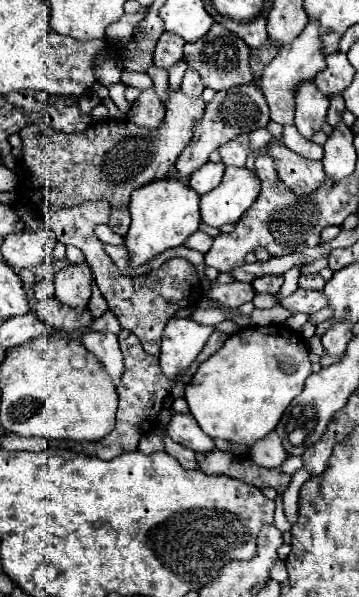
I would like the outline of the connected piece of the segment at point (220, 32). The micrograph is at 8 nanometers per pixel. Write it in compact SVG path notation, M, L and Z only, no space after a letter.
M218 22L212 24L212 28L200 40L184 44L184 58L190 68L200 72L204 86L212 90L228 90L232 86L252 82L252 72L248 68L248 60L250 60L248 44L244 44L244 40L240 40L234 32L226 30Z

